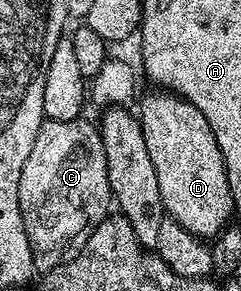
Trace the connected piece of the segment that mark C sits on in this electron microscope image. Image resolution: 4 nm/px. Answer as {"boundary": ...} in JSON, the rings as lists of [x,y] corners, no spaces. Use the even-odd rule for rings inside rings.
{"boundary":[[[86,119],[43,120],[36,143],[32,143],[28,159],[24,159],[24,171],[20,171],[18,198],[35,270],[55,269],[71,261],[112,209],[99,126],[89,125]]]}

